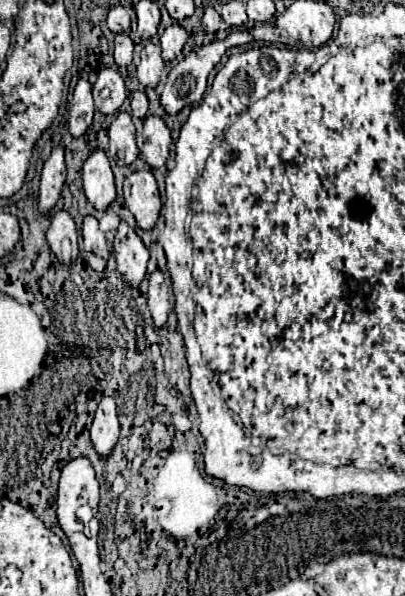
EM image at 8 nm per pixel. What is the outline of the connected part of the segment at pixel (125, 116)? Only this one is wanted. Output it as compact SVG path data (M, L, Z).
M120 110L114 118L114 122L108 128L110 136L110 156L118 166L128 166L136 160L138 148L136 148L136 128L132 124L132 118L128 112Z

